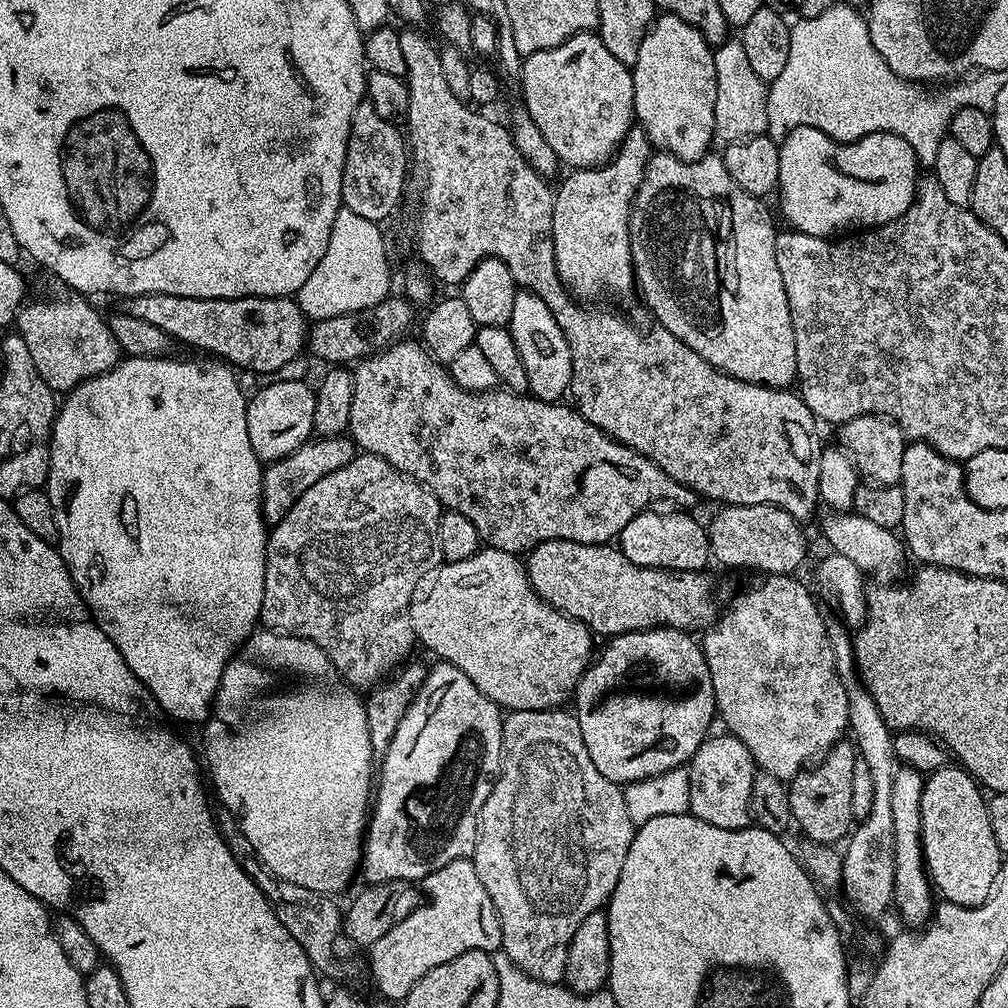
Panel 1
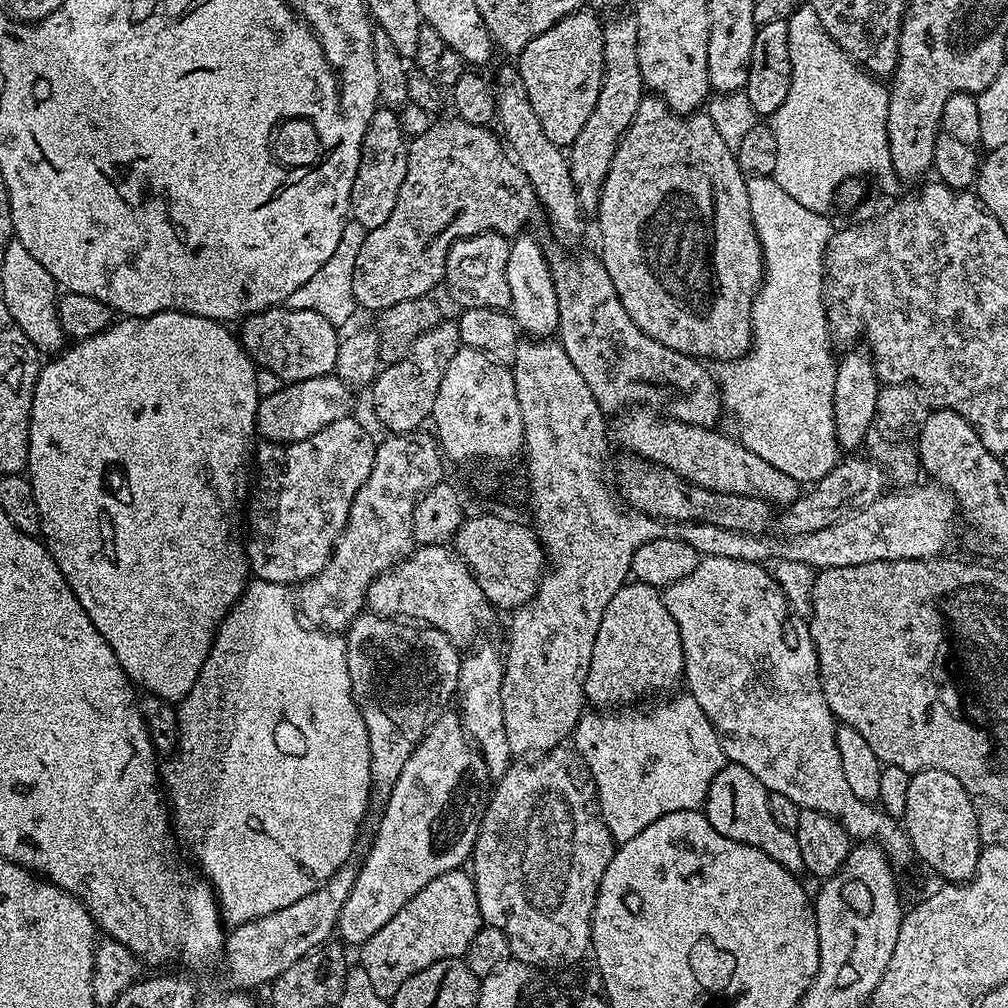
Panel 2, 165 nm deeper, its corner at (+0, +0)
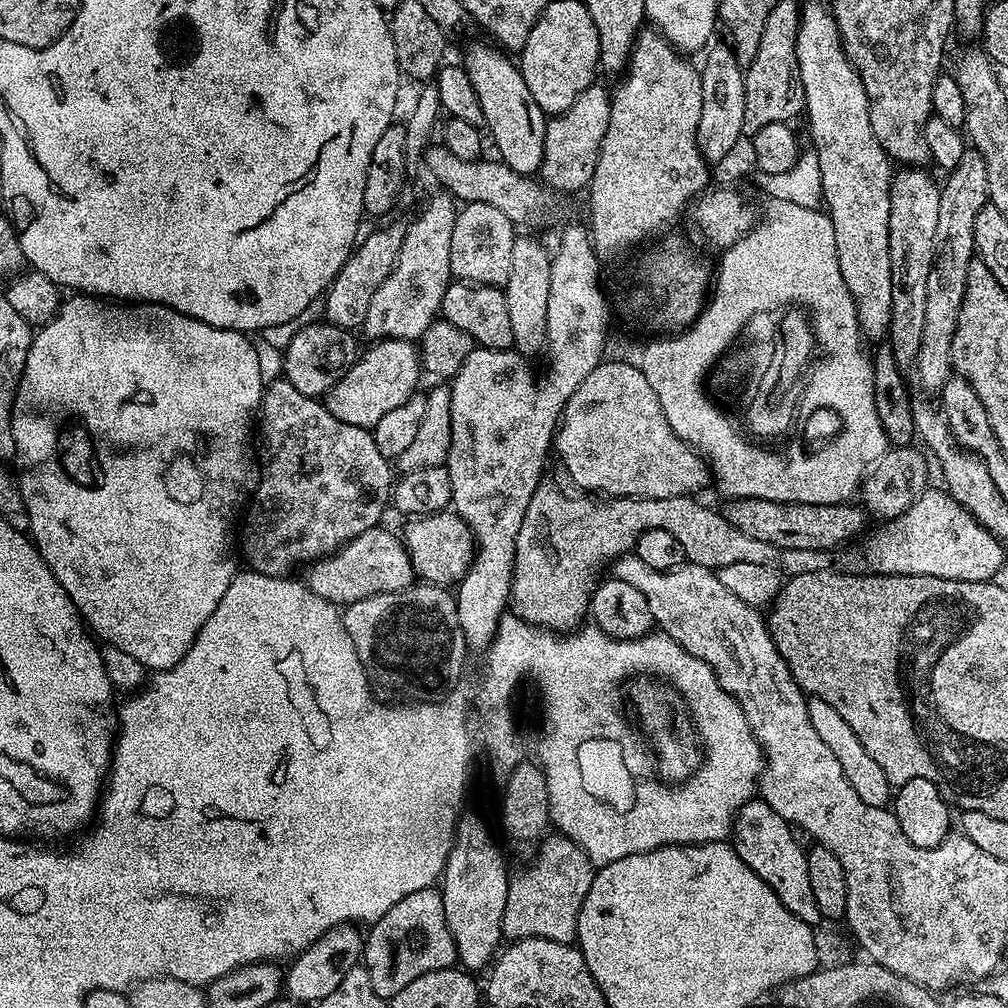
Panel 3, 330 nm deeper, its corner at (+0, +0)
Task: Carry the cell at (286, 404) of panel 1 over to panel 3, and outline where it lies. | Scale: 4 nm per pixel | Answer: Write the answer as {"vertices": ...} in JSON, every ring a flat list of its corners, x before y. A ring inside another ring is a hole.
{"vertices":[[385,338,368,347,372,348,365,352,363,349,356,363,350,365,348,372,328,391,326,403,338,422,350,422,350,426,371,430,390,410,398,410,398,406,417,395,422,365,417,345,411,340]]}

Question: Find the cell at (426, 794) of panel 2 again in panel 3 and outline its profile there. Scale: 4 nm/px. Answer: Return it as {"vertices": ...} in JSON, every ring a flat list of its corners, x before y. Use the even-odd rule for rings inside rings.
{"vertices":[[351,923,340,924,337,928,330,929,287,965,289,968,286,968,282,988,289,1001,297,1000,300,1004,316,1006,321,1000,334,994,338,986,342,986,342,978,346,978,346,974,362,960,362,936,355,930,357,931]]}

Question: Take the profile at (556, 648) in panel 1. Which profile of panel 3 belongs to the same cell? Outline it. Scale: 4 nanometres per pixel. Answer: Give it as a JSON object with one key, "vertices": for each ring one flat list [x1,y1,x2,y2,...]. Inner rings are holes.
{"vertices":[[377,526,358,534,343,548,317,560,307,569,306,583,308,589,318,598,328,600,337,606,347,606,362,598,370,598,383,592,401,592,414,583,412,563,404,541,399,535,387,532,384,526]]}

